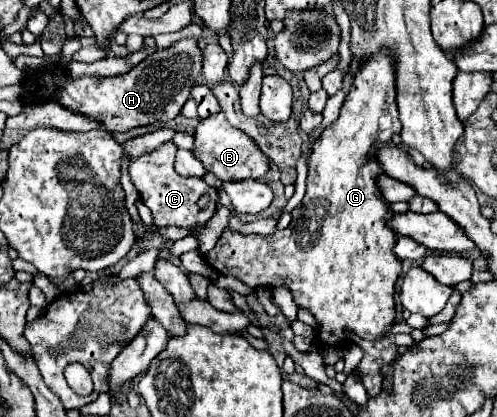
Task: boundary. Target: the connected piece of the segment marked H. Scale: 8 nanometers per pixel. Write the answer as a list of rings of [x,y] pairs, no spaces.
[[[185,38],[175,42],[171,48],[155,50],[127,74],[109,78],[81,76],[71,80],[65,68],[49,66],[45,70],[37,70],[31,76],[25,74],[21,86],[25,104],[55,100],[71,112],[97,120],[109,132],[127,132],[131,128],[173,120],[187,102],[191,86],[195,86],[199,80],[201,80],[201,50],[195,38]]]

